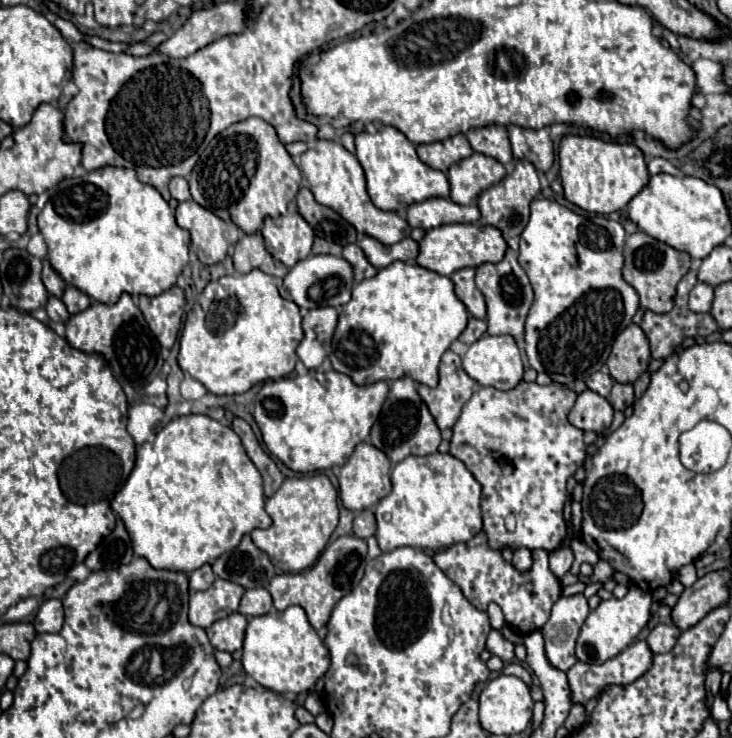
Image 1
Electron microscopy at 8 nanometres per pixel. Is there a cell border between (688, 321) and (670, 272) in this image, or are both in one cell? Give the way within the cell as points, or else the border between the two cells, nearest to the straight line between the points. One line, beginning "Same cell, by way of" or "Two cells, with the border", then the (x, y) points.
Two cells, with the border (645, 310), (651, 310), (658, 314), (673, 310), (673, 307), (675, 307), (677, 285), (684, 277), (684, 274), (691, 270), (693, 265)

